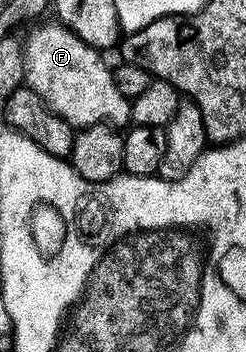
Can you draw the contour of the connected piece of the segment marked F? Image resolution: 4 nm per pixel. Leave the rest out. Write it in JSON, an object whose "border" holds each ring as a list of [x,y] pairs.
{"border":[[[61,22],[35,26],[30,40],[25,40],[26,81],[28,86],[64,121],[76,129],[105,123],[119,129],[131,126],[131,100],[116,89],[111,64],[106,64],[103,52],[88,46]]]}

